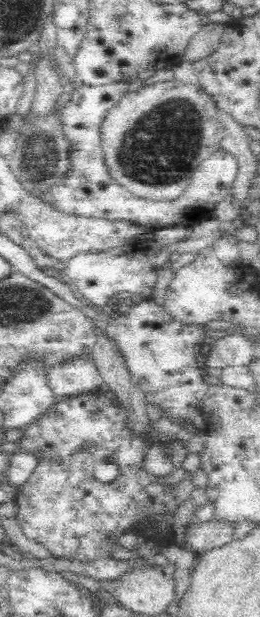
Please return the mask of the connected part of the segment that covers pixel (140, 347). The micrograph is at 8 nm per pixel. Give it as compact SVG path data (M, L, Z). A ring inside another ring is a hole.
M137 300L131 309L111 320L102 322L100 332L117 345L121 363L129 371L129 379L145 397L145 403L161 410L161 420L183 422L193 416L189 406L199 406L203 396L217 392L219 385L205 383L201 367L195 363L195 344L205 339L199 325L176 321L154 300Z

